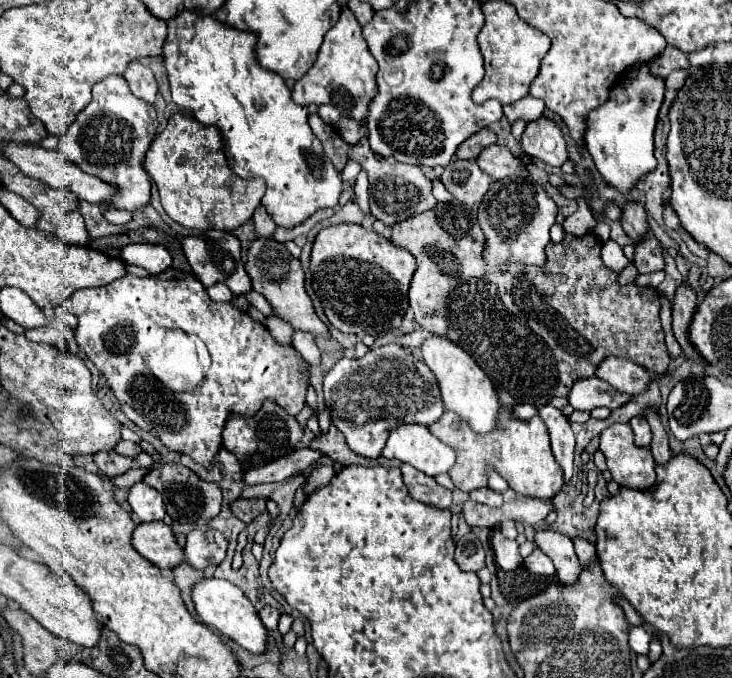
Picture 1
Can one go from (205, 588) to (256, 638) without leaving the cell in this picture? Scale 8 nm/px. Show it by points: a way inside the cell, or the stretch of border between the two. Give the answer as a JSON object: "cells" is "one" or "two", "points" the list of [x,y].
{"cells":"one","points":[[233,614],[245,629]]}

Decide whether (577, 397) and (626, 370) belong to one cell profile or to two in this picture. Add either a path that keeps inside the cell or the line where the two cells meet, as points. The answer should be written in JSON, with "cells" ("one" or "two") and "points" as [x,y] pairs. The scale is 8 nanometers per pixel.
{"cells":"two","points":[[595,376],[597,378],[600,378],[602,381],[608,382],[612,387],[614,387],[614,389],[619,390],[620,393],[631,394],[631,396]]}

